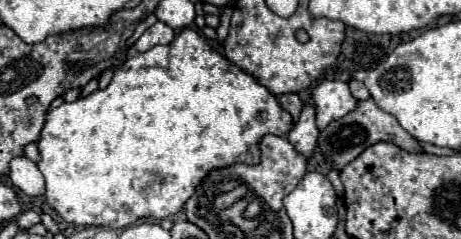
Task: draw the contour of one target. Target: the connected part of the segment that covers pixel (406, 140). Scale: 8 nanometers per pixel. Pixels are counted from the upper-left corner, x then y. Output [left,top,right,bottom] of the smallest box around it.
[319,99,421,171]

